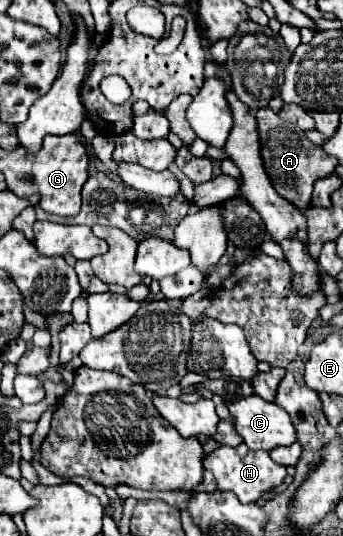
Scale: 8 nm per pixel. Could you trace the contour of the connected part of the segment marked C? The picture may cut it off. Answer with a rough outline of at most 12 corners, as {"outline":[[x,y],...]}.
{"outline":[[256,394],[228,404],[250,450],[298,442],[290,416]]}

